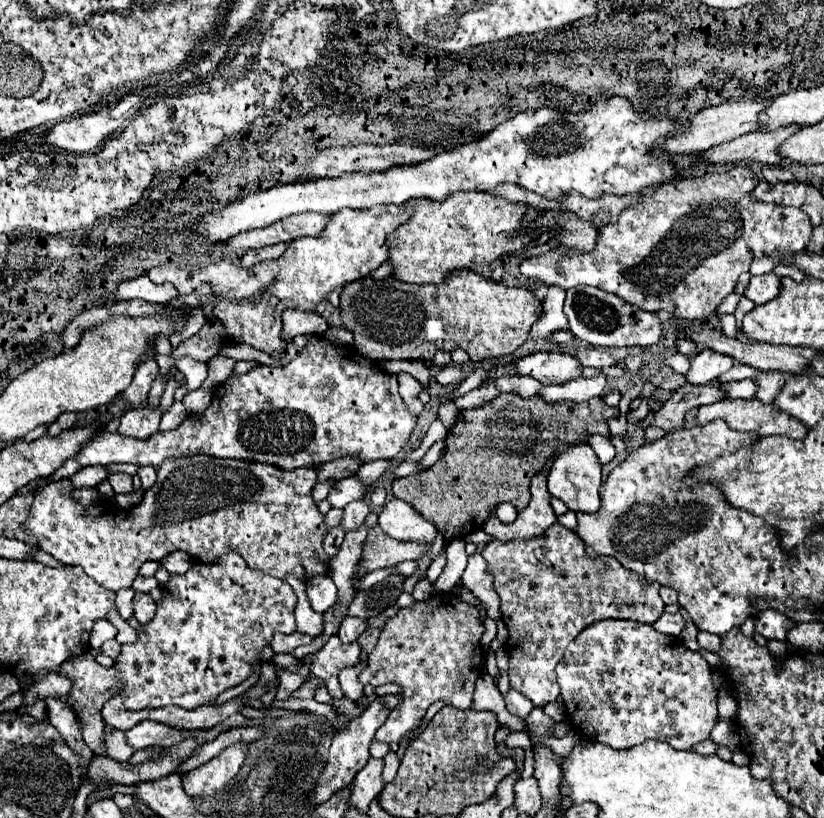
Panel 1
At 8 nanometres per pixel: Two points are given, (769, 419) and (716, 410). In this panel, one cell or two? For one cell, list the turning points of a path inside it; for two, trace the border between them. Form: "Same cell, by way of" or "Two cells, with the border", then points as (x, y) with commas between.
Same cell, by way of (742, 414)

